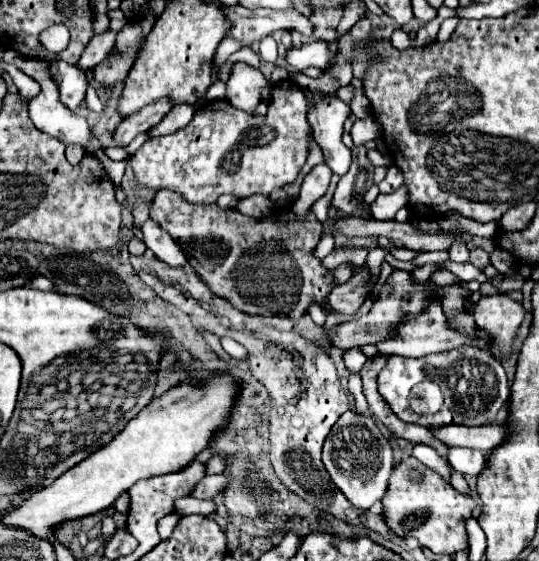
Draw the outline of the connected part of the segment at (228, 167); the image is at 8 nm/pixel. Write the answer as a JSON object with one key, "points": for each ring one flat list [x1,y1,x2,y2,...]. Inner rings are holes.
{"points":[[289,80,273,84,272,101,263,119,233,108,227,100,207,102,183,130,145,142,129,164,141,186,179,192,189,204,215,204,221,194,233,194,239,200,253,194,269,196,275,188,291,184,309,156,313,136,305,112,307,100],[274,94,281,100,273,98]]}

